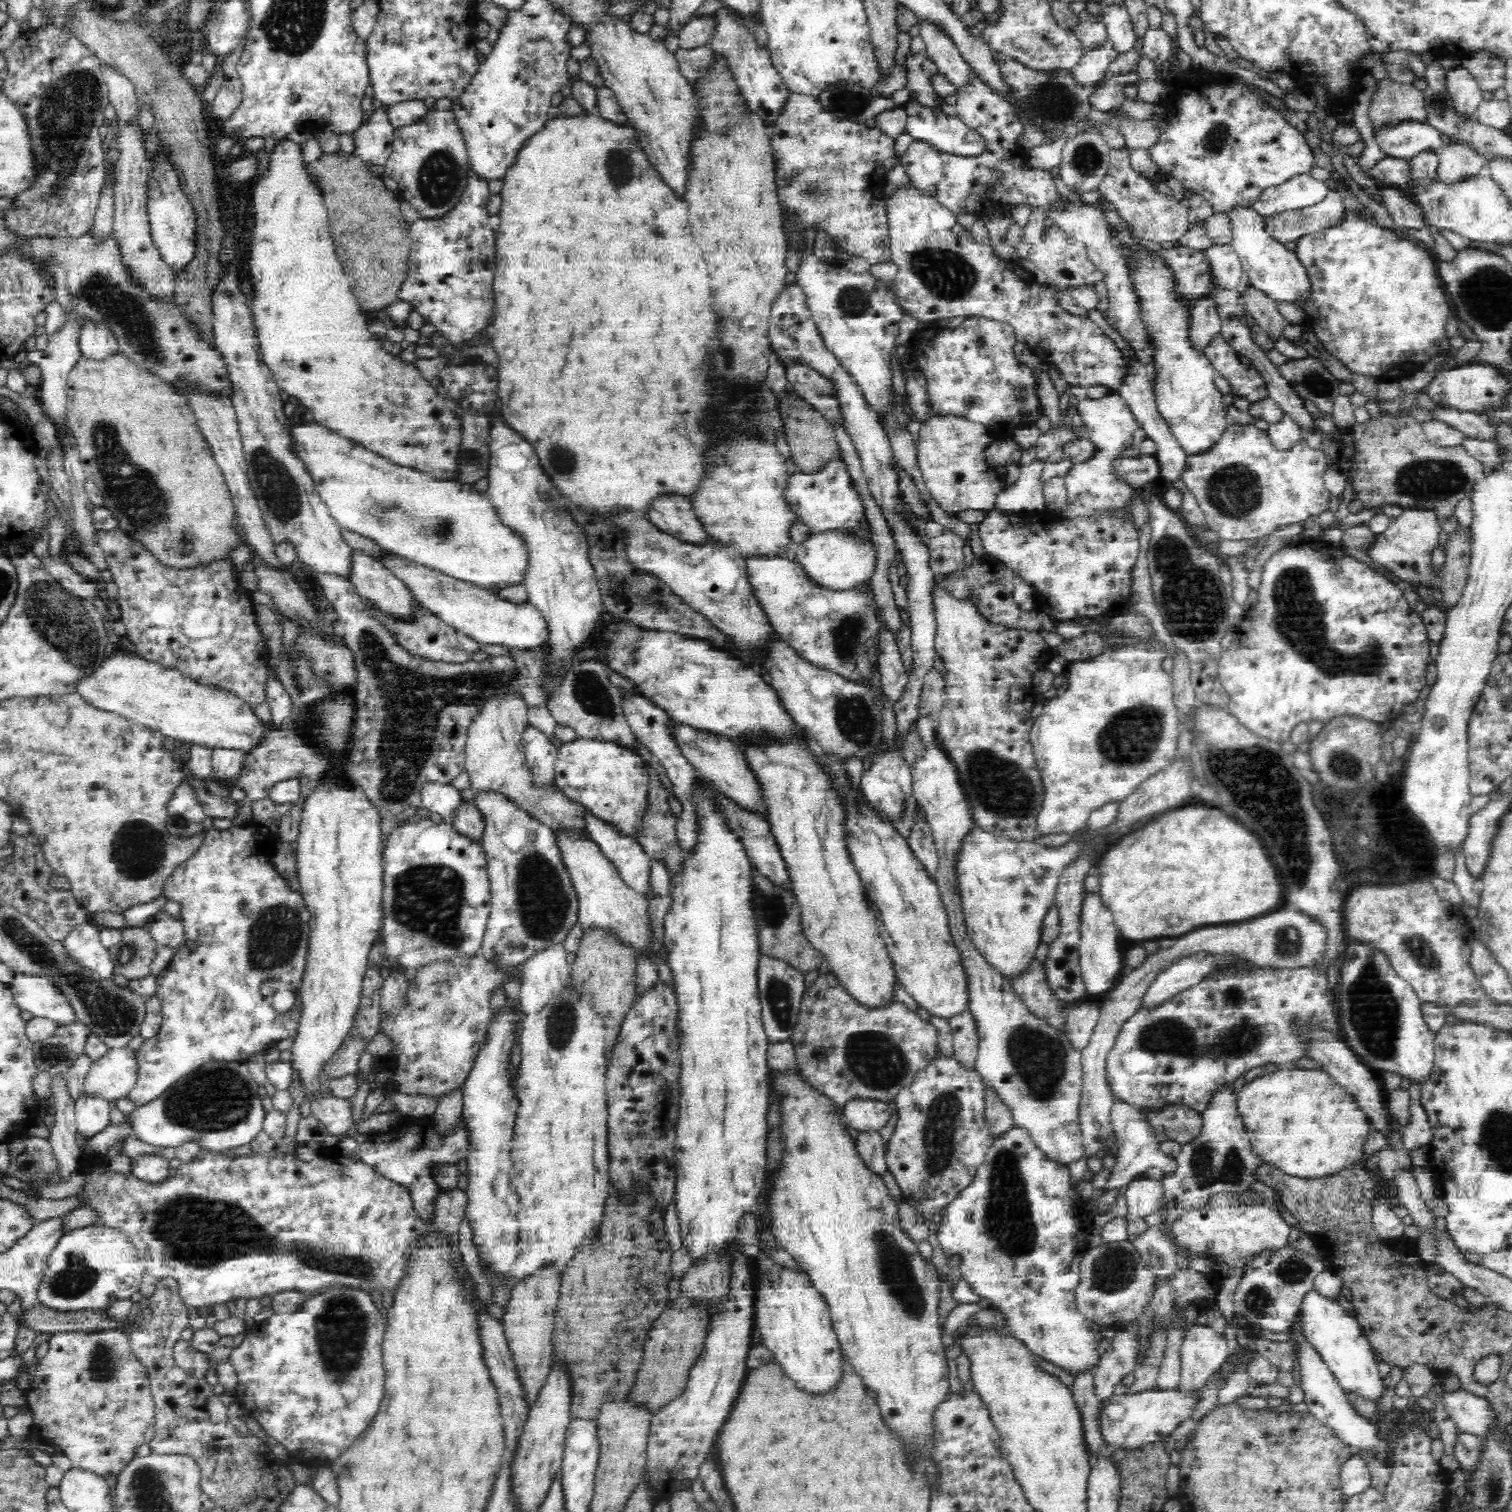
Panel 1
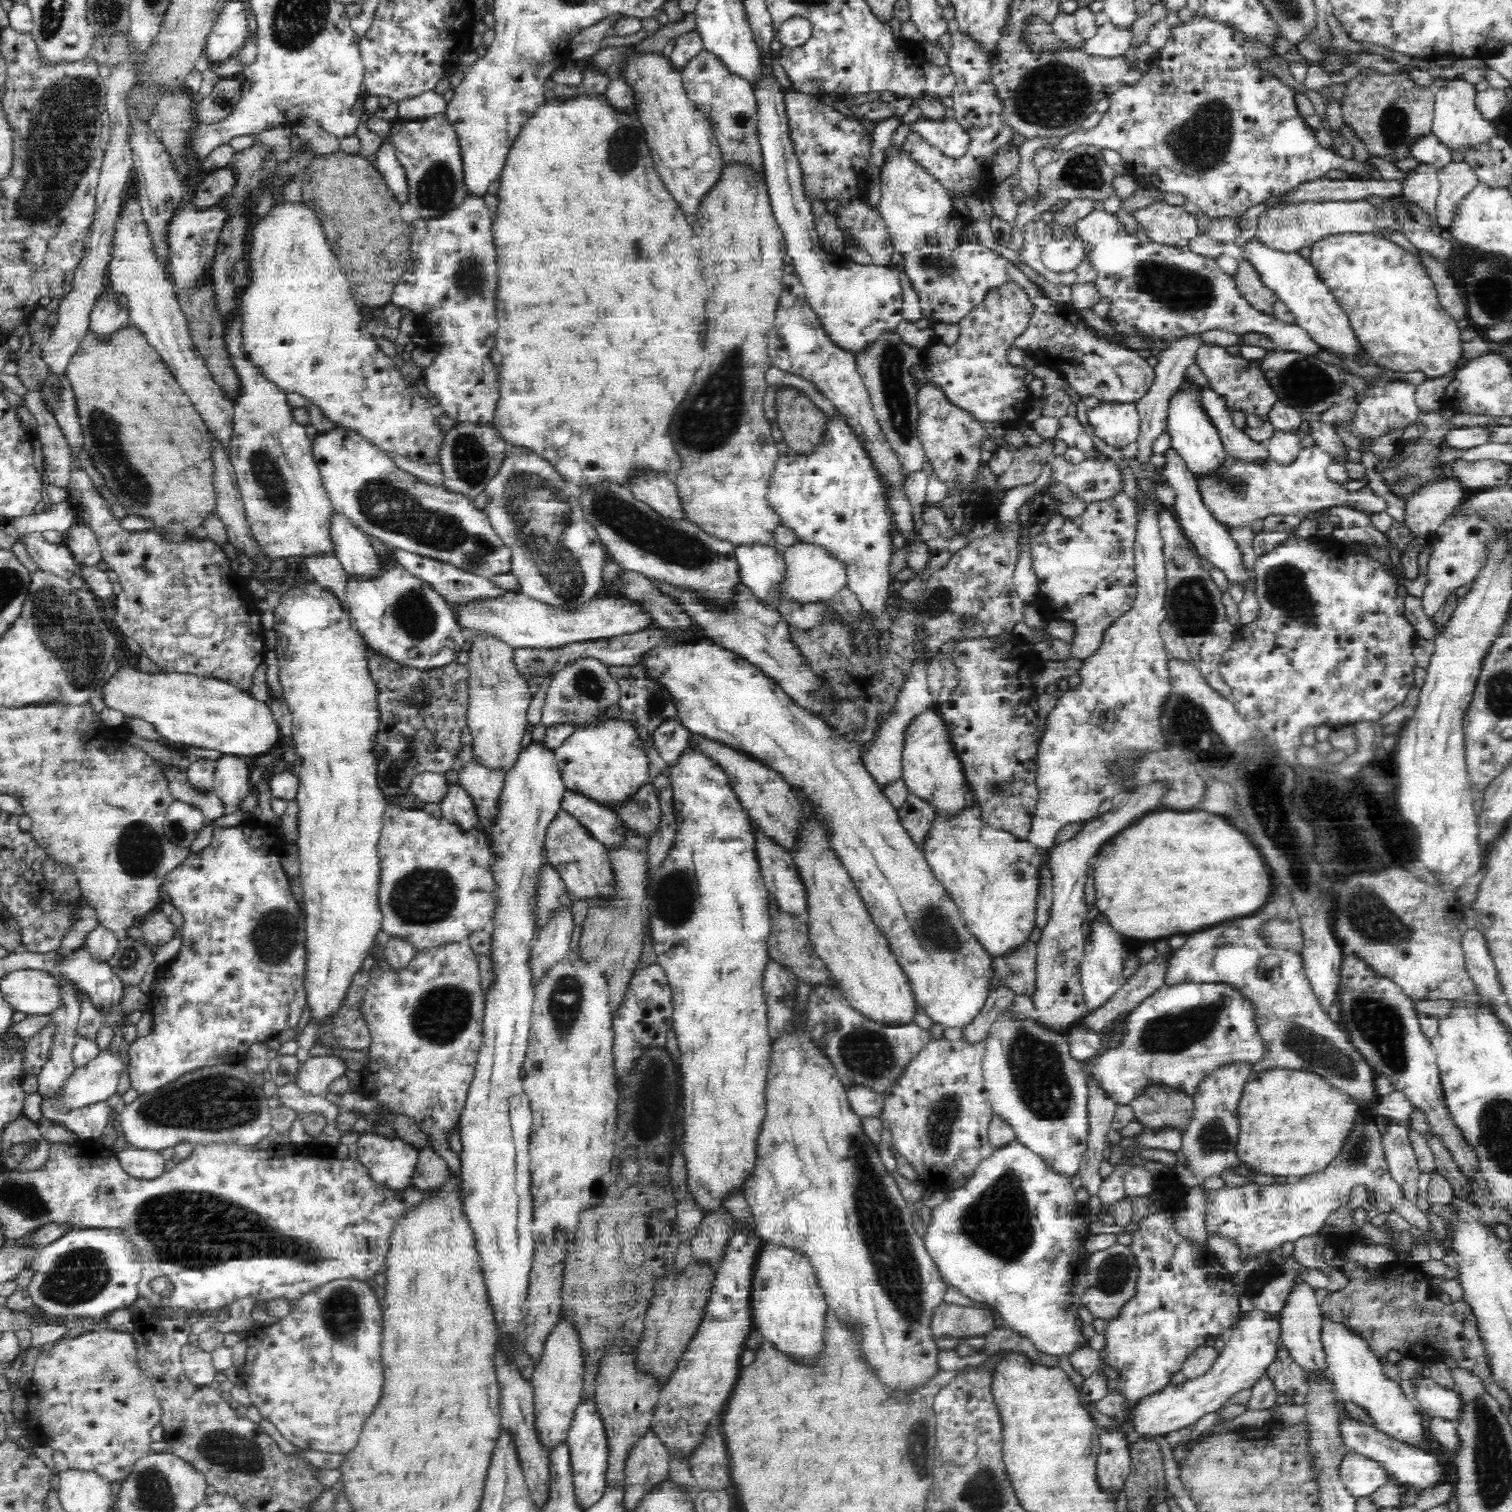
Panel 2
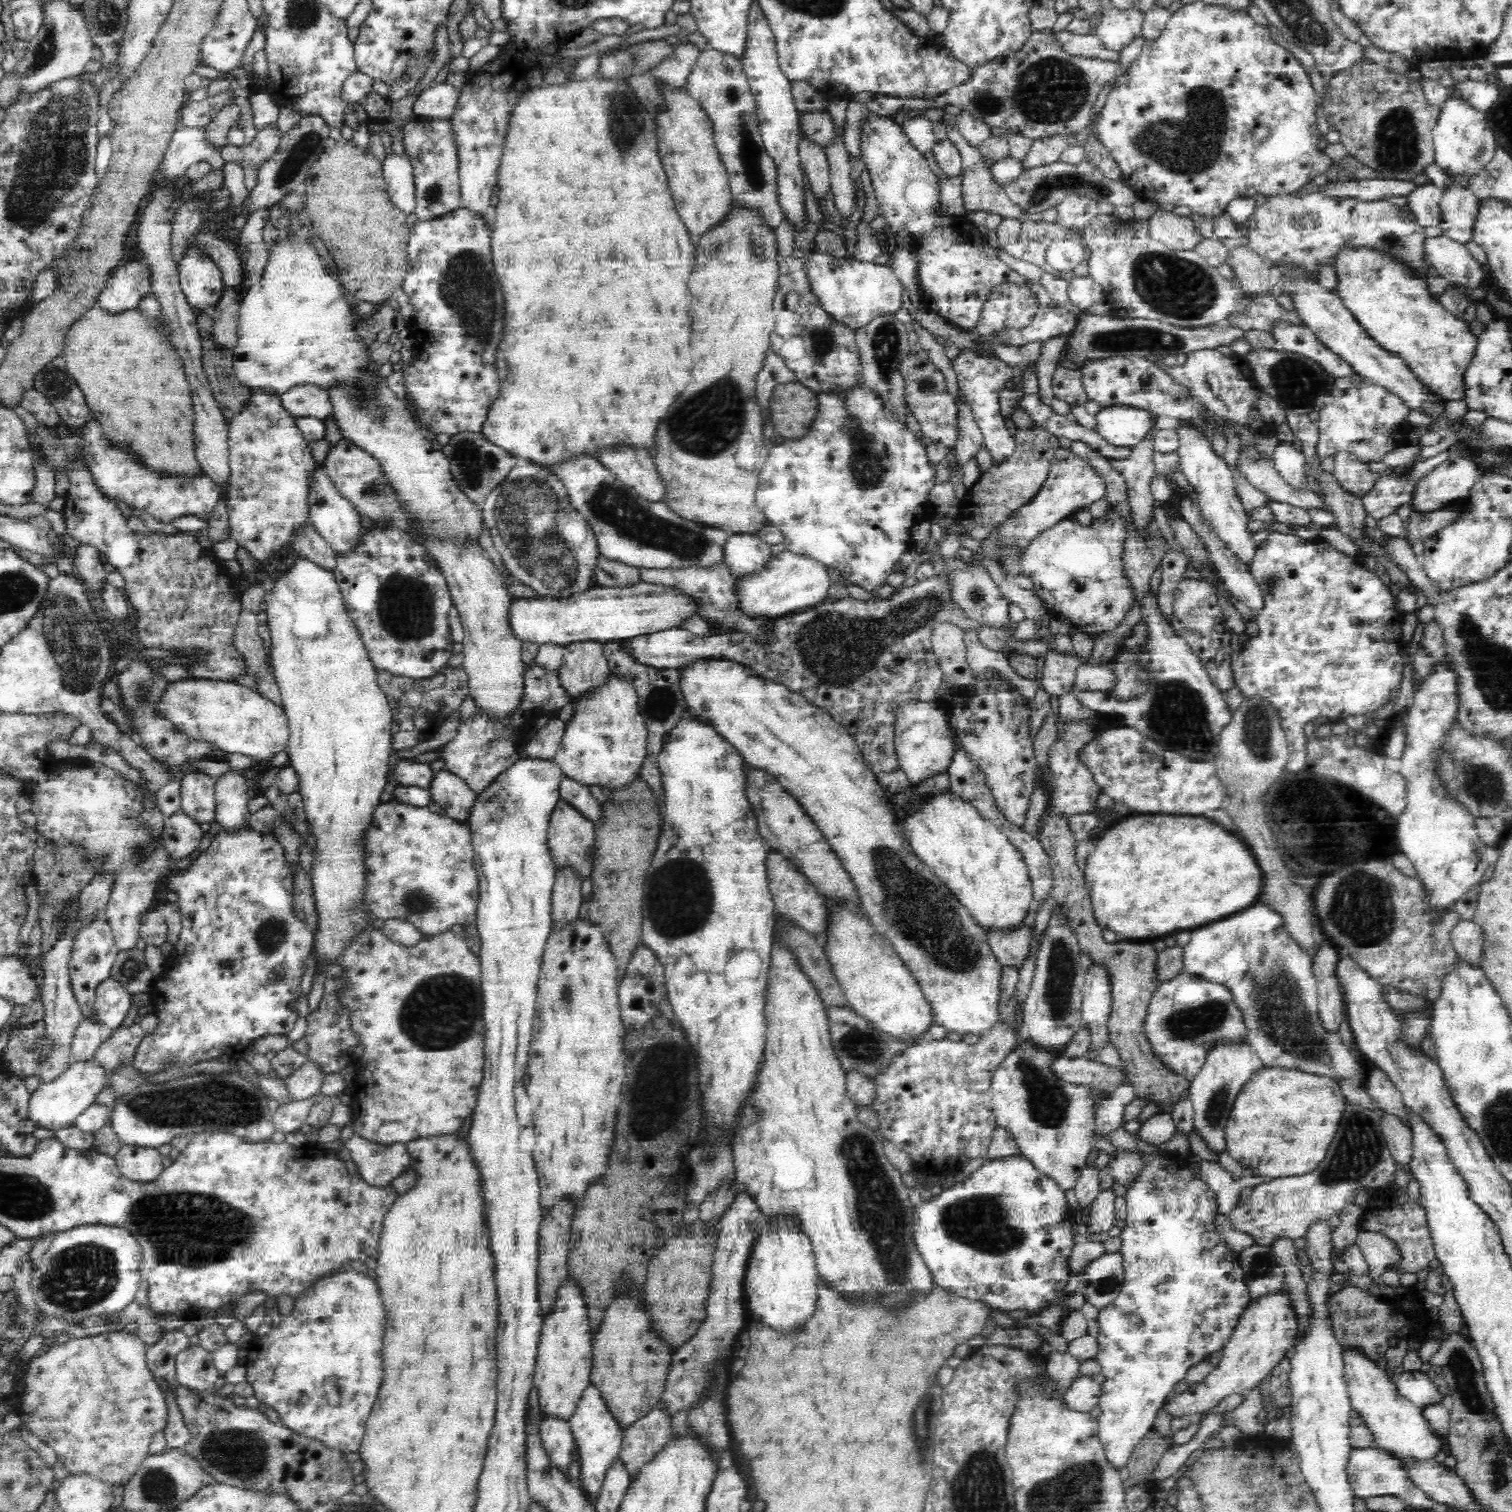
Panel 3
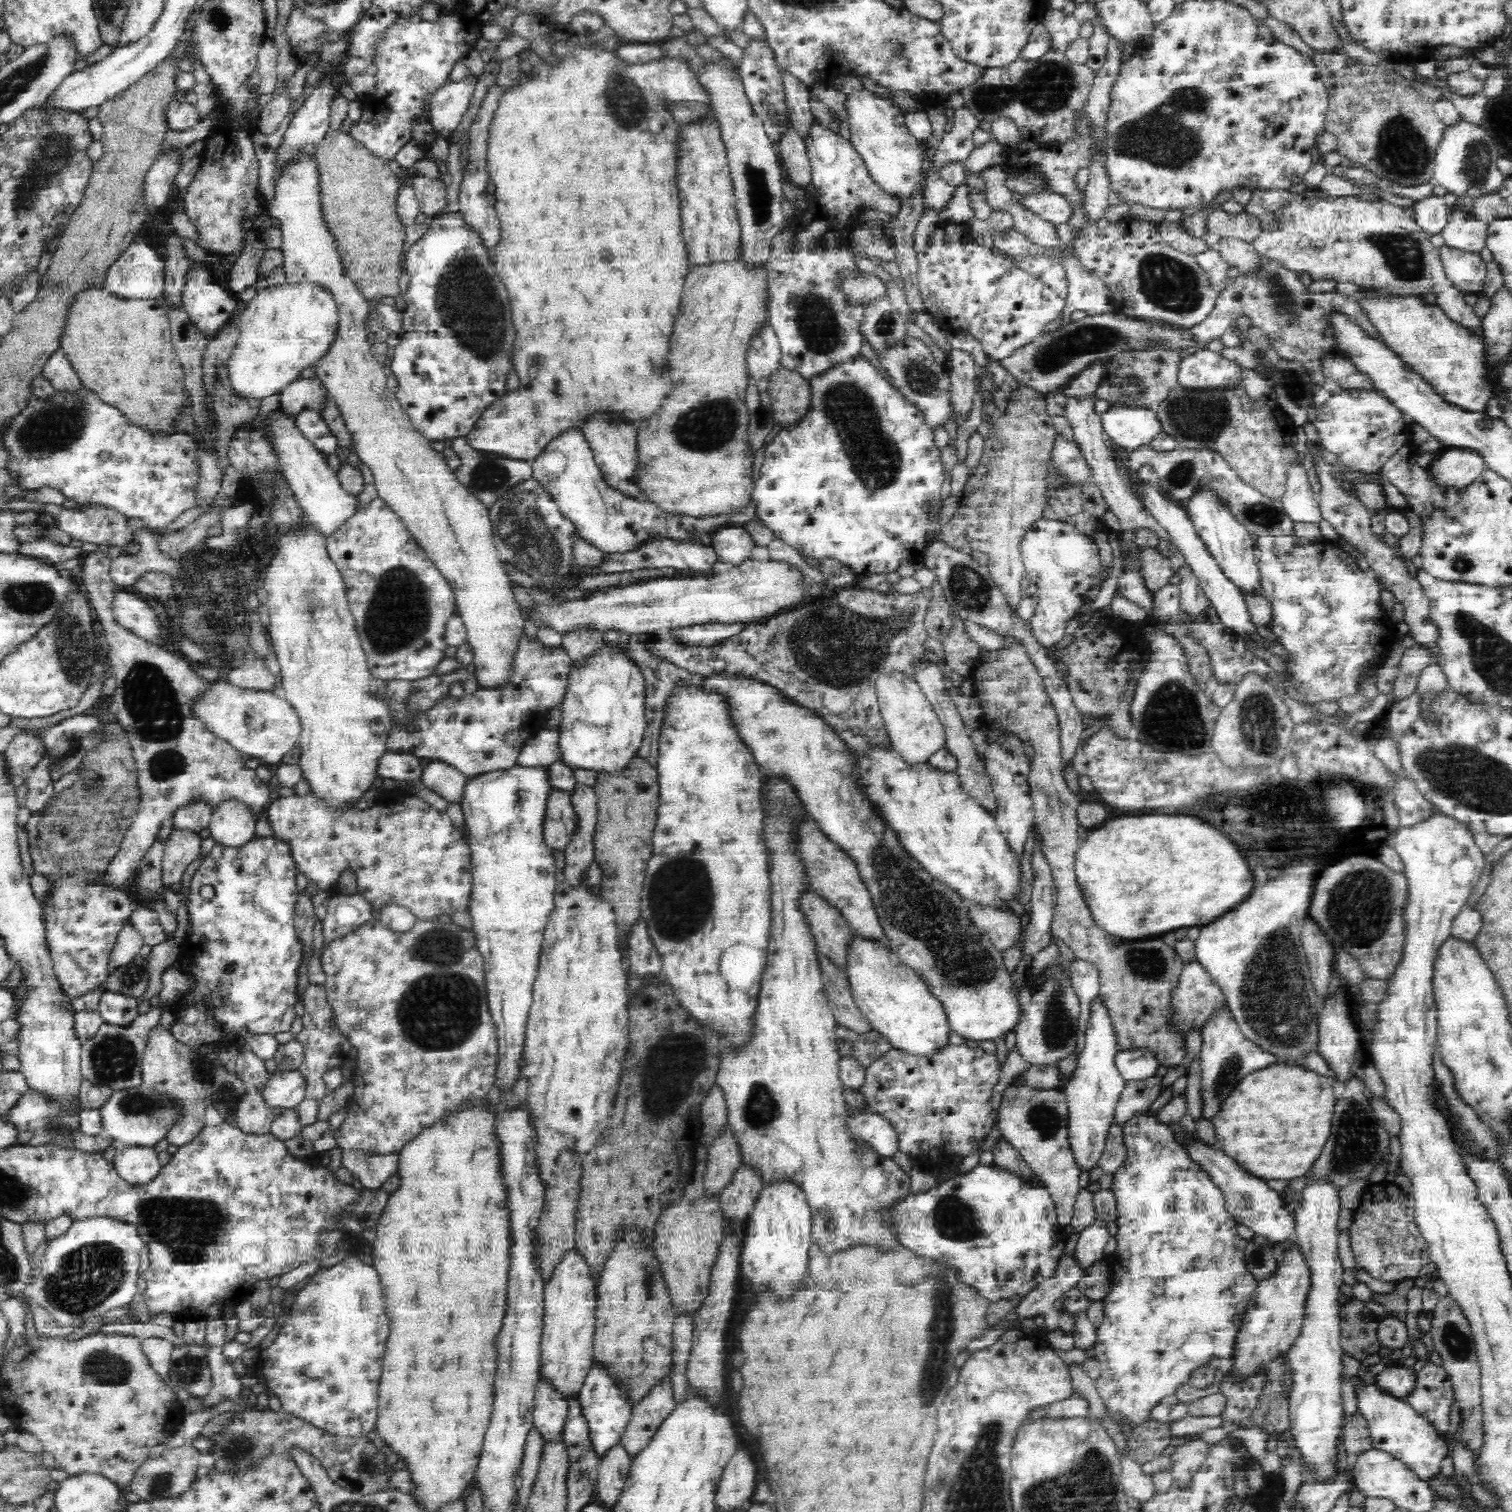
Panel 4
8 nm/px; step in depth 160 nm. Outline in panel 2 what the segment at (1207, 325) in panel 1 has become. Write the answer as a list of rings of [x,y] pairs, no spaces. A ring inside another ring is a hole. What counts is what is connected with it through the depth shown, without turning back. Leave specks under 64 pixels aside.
[[[1187,335],[1174,341],[1172,347],[1162,352],[1161,356],[1153,360],[1155,365],[1156,383],[1150,388],[1148,395],[1136,402],[1140,418],[1140,431],[1137,438],[1137,449],[1133,460],[1137,464],[1152,464],[1150,458],[1154,451],[1152,444],[1155,440],[1167,431],[1168,427],[1168,406],[1170,400],[1178,392],[1179,388],[1183,386],[1186,380],[1185,373],[1187,369],[1196,362],[1196,350],[1202,344],[1197,340],[1195,335]]]

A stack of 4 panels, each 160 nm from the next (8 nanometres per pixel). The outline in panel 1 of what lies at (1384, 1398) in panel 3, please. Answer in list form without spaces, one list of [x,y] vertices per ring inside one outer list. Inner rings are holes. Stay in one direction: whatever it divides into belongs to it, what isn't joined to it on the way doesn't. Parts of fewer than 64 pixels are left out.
[[[1313,1290],[1304,1295],[1299,1312],[1302,1315],[1303,1334],[1309,1344],[1318,1350],[1342,1391],[1378,1405],[1385,1396],[1384,1379],[1380,1377],[1375,1353],[1356,1320],[1349,1316],[1336,1299],[1322,1296]]]

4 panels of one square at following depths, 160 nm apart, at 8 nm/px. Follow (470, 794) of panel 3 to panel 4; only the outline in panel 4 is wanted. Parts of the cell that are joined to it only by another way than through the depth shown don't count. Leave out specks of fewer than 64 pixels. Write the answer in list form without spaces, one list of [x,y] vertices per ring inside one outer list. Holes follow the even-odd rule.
[[[432,761],[423,767],[420,781],[427,790],[437,792],[450,804],[461,799],[465,776],[448,763]]]

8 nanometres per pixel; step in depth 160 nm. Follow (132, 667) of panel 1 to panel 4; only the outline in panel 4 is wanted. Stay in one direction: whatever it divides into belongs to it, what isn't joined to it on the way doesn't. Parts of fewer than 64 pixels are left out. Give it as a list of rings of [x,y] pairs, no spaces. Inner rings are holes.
[[[225,677],[216,679],[212,688],[198,700],[195,714],[204,721],[206,728],[222,740],[227,740],[236,750],[247,758],[258,758],[268,764],[279,764],[282,756],[299,743],[302,734],[302,721],[295,708],[278,691],[257,691],[236,688],[227,683]]]

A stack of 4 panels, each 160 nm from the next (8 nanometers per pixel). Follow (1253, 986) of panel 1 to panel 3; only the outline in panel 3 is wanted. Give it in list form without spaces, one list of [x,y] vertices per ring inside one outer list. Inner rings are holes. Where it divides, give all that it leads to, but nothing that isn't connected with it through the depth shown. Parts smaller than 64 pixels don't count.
[[[1186,971],[1164,982],[1154,992],[1148,1004],[1144,1032],[1160,1060],[1178,1071],[1178,1075],[1186,1077],[1188,1082],[1192,1082],[1193,1076],[1198,1074],[1216,1041],[1245,1040],[1241,1014],[1230,991],[1222,984],[1212,983]],[[1056,1056],[1049,1064],[1052,1076],[1068,1084],[1078,1086],[1102,1087],[1112,1092],[1124,1080],[1115,1068],[1100,1062],[1090,1062],[1085,1056],[1070,1060],[1065,1056]]]

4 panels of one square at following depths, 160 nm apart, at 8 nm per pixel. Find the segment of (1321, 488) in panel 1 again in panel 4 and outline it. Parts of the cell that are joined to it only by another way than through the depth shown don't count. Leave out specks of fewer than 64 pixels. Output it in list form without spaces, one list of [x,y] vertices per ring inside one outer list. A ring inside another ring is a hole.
[[[1339,390],[1334,392],[1330,399],[1318,408],[1318,417],[1314,424],[1321,446],[1338,458],[1338,465],[1366,475],[1379,472],[1386,462],[1411,440],[1407,419],[1400,410],[1379,393],[1368,391]]]

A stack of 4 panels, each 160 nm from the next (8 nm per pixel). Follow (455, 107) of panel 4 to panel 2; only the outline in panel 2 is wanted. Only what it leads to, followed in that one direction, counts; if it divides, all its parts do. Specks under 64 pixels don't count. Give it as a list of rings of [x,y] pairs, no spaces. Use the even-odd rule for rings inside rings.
[[[430,89],[416,96],[400,100],[397,117],[417,121],[436,116],[436,114],[445,114],[446,108],[447,103],[443,93],[439,93],[436,89]]]

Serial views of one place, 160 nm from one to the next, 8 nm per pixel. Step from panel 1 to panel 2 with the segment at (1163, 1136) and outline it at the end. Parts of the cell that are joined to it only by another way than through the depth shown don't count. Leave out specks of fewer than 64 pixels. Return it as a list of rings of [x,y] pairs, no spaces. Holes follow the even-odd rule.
[[[1146,1085],[1129,1102],[1135,1120],[1145,1130],[1176,1128],[1183,1132],[1192,1120],[1193,1097],[1168,1085]]]

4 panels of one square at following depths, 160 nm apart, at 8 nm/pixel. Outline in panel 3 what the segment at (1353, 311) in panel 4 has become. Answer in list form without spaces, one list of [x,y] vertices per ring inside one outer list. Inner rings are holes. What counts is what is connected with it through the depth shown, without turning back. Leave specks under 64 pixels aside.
[[[1272,288],[1257,295],[1244,294],[1245,305],[1241,309],[1230,311],[1223,323],[1243,331],[1256,329],[1270,332],[1280,322],[1298,328],[1307,327],[1296,309],[1288,310],[1278,302],[1280,293],[1282,292]]]

